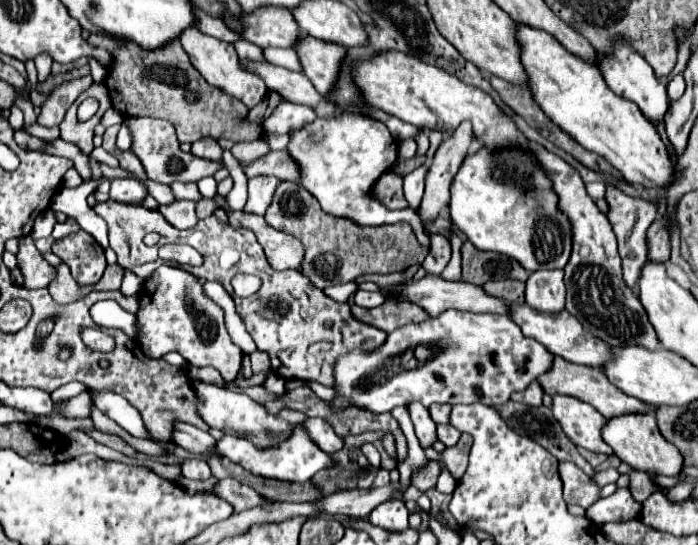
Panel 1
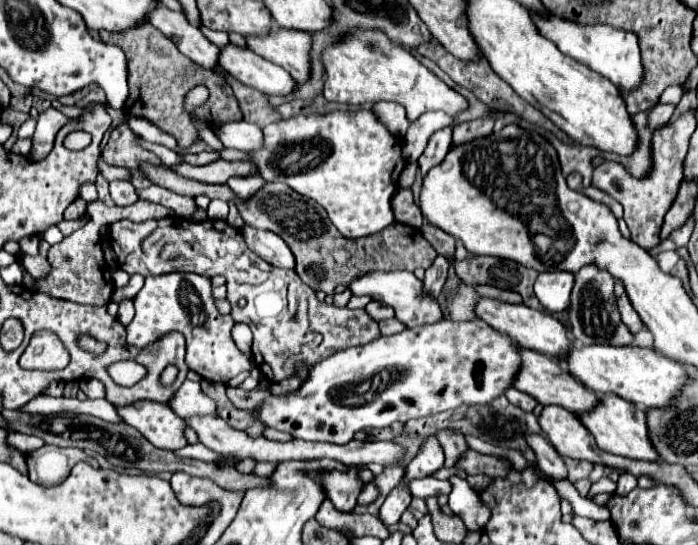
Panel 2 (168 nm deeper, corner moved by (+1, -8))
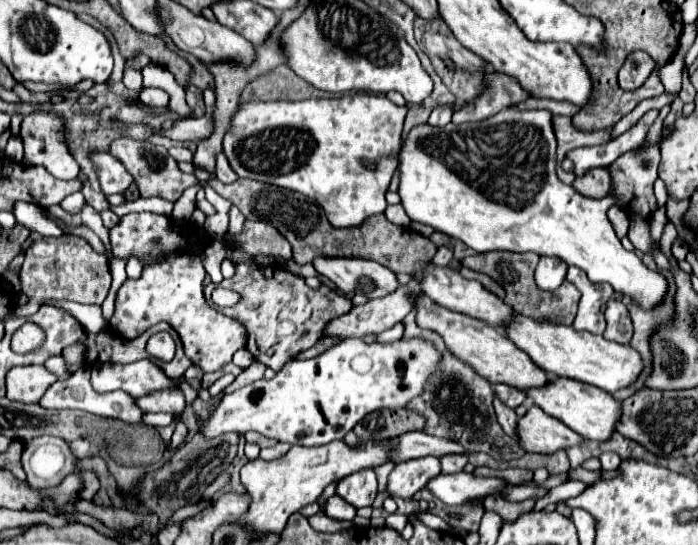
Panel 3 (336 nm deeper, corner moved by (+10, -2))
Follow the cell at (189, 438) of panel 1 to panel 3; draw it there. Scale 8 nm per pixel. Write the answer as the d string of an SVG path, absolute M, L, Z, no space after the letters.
M81 368L71 378L57 380L55 384L51 384L47 388L47 392L43 394L43 398L39 400L39 406L49 408L49 410L85 410L85 412L91 412L91 414L97 414L97 416L117 418L117 420L123 420L123 422L129 422L129 424L141 422L141 416L143 416L143 412L137 408L137 404L133 402L133 398L127 392L121 392L121 390L107 392L107 394L95 392L91 388L91 382L89 382L89 368Z

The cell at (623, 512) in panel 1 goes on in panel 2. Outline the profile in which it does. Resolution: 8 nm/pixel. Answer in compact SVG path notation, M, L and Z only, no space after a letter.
M622 472L622 474L620 474L620 480L618 480L618 496L630 494L630 492L636 488L636 484L638 484L638 480L636 480L632 474Z

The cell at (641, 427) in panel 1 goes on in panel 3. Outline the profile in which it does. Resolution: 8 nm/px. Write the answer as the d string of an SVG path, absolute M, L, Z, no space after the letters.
M551 378L541 388L529 388L525 394L533 400L535 406L545 410L545 414L561 420L573 432L591 440L609 440L617 420L621 418L621 402L617 402L605 390L597 390L597 386L585 386L583 382L569 382L569 378Z

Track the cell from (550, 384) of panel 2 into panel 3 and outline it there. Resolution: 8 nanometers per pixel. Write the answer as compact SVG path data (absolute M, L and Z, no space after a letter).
M417 294L415 300L413 300L413 306L417 310L417 326L437 332L443 338L447 350L455 358L469 364L479 376L483 376L491 384L503 382L503 384L509 384L509 386L515 386L515 388L521 388L521 390L547 384L545 372L541 368L537 368L533 364L533 360L525 352L521 352L513 342L509 342L503 334L499 334L497 328L493 328L493 326L489 326L489 324L485 324L477 318L465 316L461 312L447 310L447 308L435 304L425 294Z

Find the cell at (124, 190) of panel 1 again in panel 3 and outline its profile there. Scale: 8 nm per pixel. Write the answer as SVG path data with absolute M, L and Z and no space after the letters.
M91 154L91 160L103 194L123 194L133 184L133 176L111 154Z

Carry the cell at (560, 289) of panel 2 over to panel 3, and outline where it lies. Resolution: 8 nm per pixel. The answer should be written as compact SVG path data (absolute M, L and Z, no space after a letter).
M541 256L537 270L535 270L535 282L541 290L557 290L567 274L567 264L559 258Z

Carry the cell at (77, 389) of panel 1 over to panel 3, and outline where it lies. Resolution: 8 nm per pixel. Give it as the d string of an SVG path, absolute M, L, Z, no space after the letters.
M149 358L123 366L95 364L91 368L91 384L97 392L123 390L133 398L175 386L175 382Z

